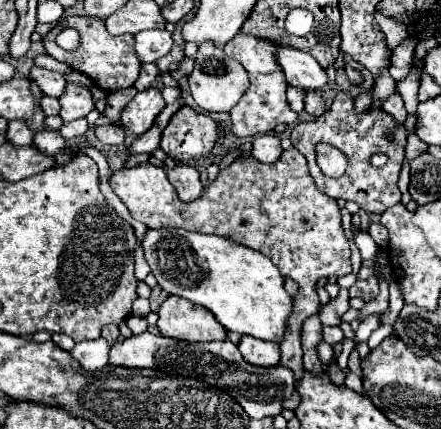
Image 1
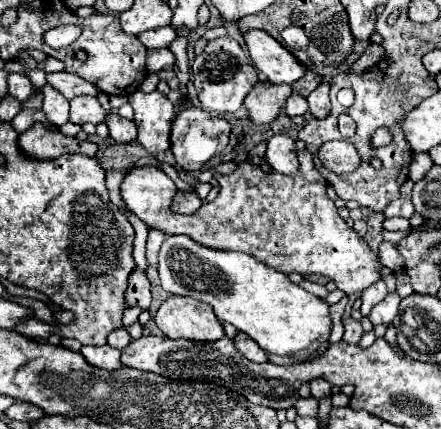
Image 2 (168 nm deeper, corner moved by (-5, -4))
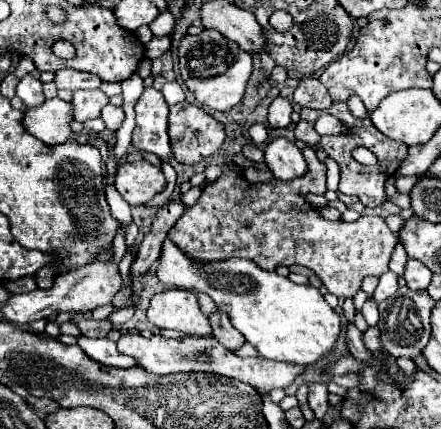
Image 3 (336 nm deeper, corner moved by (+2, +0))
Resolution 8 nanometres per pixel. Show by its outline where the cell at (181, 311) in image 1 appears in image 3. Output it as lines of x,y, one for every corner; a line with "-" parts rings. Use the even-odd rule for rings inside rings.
165,289
151,299
147,319
159,329
175,329
187,335
209,337
211,323
199,309
197,297
189,291

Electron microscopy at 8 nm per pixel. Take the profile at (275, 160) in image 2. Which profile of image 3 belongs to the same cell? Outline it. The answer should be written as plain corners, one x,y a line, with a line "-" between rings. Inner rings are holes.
273,137
265,145
265,163
275,179
291,181
307,171
307,163
301,151
287,137

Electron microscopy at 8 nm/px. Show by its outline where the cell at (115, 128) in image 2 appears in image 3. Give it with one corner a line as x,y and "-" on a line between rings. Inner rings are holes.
105,105
103,111
101,111
101,119
105,121
105,127
109,131
117,131
125,119
123,115
123,109
121,107
115,107
115,105

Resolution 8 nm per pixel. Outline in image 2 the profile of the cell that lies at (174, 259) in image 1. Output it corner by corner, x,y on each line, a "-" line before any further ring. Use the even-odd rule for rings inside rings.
172,235
164,239
158,261
160,285
168,293
208,303
220,321
232,323
266,353
306,361
330,337
332,319
328,315
328,303
294,285
288,275
270,269
248,253
216,251
200,247
184,235

